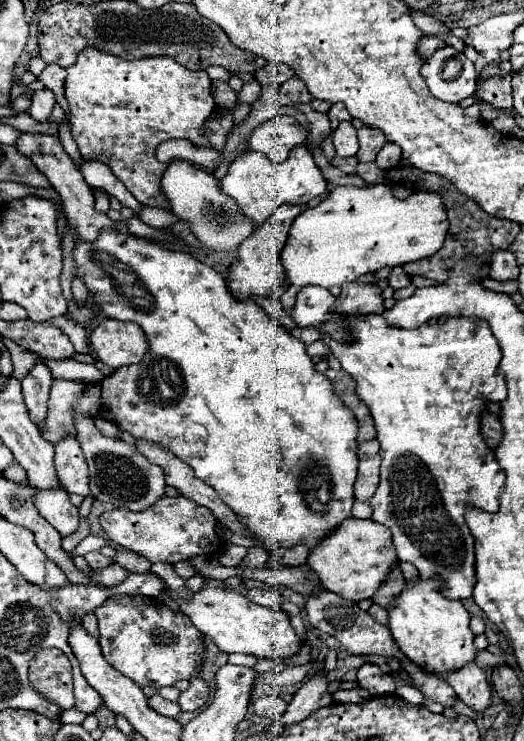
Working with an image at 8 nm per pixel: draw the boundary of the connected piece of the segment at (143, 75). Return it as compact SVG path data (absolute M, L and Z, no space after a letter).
M87 47L79 53L77 63L67 69L65 97L71 109L71 131L85 161L101 161L109 165L113 175L131 191L131 195L147 207L169 209L169 201L161 189L161 177L167 165L157 161L157 147L167 139L189 139L197 147L211 147L203 135L203 123L215 113L215 99L211 95L211 81L205 71L183 69L171 57L147 57L125 61L115 55Z

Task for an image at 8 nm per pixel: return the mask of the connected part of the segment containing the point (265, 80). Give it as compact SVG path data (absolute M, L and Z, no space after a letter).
M265 65L263 69L255 71L255 79L261 83L261 87L269 87L269 85L277 87L277 85L289 81L291 77L295 77L295 73L287 65L275 65L275 67Z

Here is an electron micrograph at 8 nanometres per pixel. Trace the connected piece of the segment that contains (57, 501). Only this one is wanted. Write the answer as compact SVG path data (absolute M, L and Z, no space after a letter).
M63 489L37 491L35 505L37 505L39 513L61 533L61 537L67 537L77 531L79 509L73 507L67 491L63 491Z

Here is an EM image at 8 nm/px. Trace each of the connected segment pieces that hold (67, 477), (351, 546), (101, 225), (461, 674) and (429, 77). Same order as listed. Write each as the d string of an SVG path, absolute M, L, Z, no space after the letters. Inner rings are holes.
M63 437L63 441L55 443L55 467L61 485L69 493L77 493L81 497L91 495L87 463L75 437Z
M349 519L343 521L339 529L329 533L329 537L325 537L315 551L309 553L307 563L319 575L327 591L337 593L343 599L361 601L375 595L375 591L389 579L393 567L399 565L399 559L387 527L371 519Z
M23 133L17 141L17 149L27 155L35 167L39 167L39 171L49 179L51 187L61 195L63 201L63 209L67 215L67 225L73 229L75 233L75 241L95 241L99 237L99 233L109 227L109 229L117 229L115 221L111 221L105 213L95 209L95 197L93 197L93 189L85 183L81 171L73 165L73 161L69 159L69 155L65 153L63 145L57 141L55 135L43 135L43 133Z
M475 663L453 671L445 677L445 681L455 689L455 693L459 693L459 699L477 713L483 713L491 705L493 687L487 679L487 673Z
M453 47L435 51L435 55L431 59L427 59L427 65L423 65L421 73L423 73L431 93L441 101L459 103L461 99L471 97L475 93L475 83L477 83L475 67L465 55L461 55ZM447 61L457 61L461 65L459 73L453 79L445 79L445 75L443 75Z

